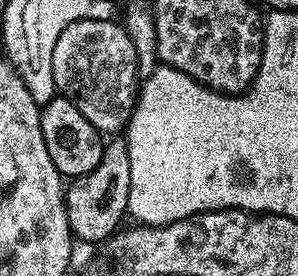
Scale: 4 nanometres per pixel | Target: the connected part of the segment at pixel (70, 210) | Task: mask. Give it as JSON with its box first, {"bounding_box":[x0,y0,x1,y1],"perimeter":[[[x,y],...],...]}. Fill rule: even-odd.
{"bounding_box":[65,137,132,243],"perimeter":[[[114,137],[103,146],[102,160],[92,173],[84,173],[73,180],[74,183],[65,188],[66,212],[68,213],[68,225],[75,240],[86,243],[98,243],[101,239],[109,240],[123,226],[122,219],[127,218],[126,206],[128,205],[128,189],[132,185],[132,169],[128,165],[128,149],[126,140],[122,137]]]}

